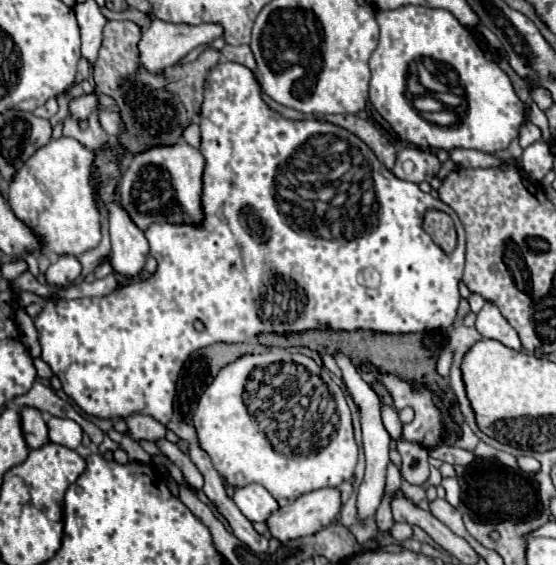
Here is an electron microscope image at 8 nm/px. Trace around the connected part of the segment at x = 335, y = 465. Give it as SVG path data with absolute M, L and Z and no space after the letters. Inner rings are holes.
M270 348L270 351L266 353L260 353L256 355L244 355L236 359L234 363L222 367L222 371L216 375L216 379L210 383L210 387L202 393L200 401L198 401L198 407L196 407L196 413L194 413L194 427L198 431L198 439L200 439L200 447L210 455L212 463L214 463L214 469L224 477L224 481L232 487L244 487L248 483L258 483L262 487L268 489L268 493L274 497L274 499L286 499L286 501L294 501L298 499L300 495L308 493L308 491L314 491L314 489L322 489L322 487L338 487L342 481L348 481L354 473L354 467L356 467L356 459L358 459L358 445L354 441L354 427L352 427L352 415L350 415L350 407L346 403L346 397L344 397L344 391L332 381L332 377L328 375L326 369L322 369L316 362L305 355L300 353L291 353L284 348ZM300 417L300 445L298 445L298 429L294 427L294 421Z

